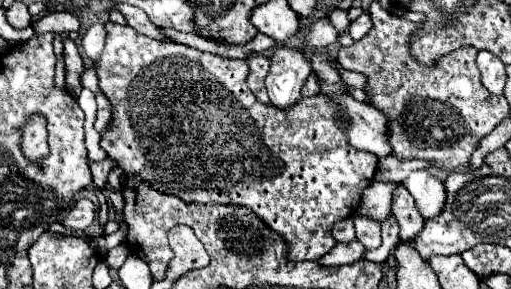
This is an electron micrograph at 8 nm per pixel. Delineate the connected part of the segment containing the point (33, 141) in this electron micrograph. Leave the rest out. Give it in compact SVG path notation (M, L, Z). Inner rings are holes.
M30 115L22 125L22 153L30 163L42 163L50 155L46 117Z

